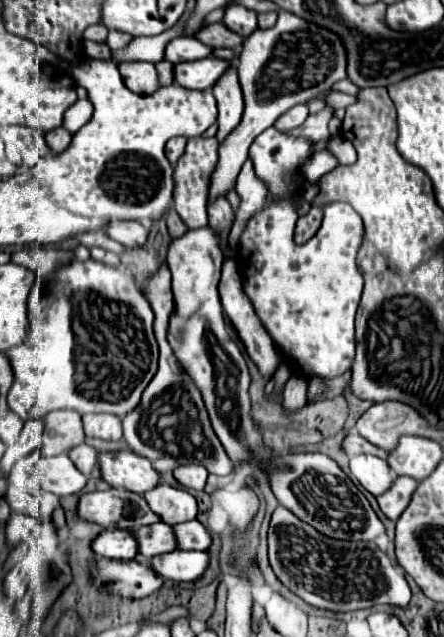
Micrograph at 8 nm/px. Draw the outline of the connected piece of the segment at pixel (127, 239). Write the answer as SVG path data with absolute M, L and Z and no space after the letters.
M113 222L105 232L127 248L141 248L149 240L149 230L139 222Z

